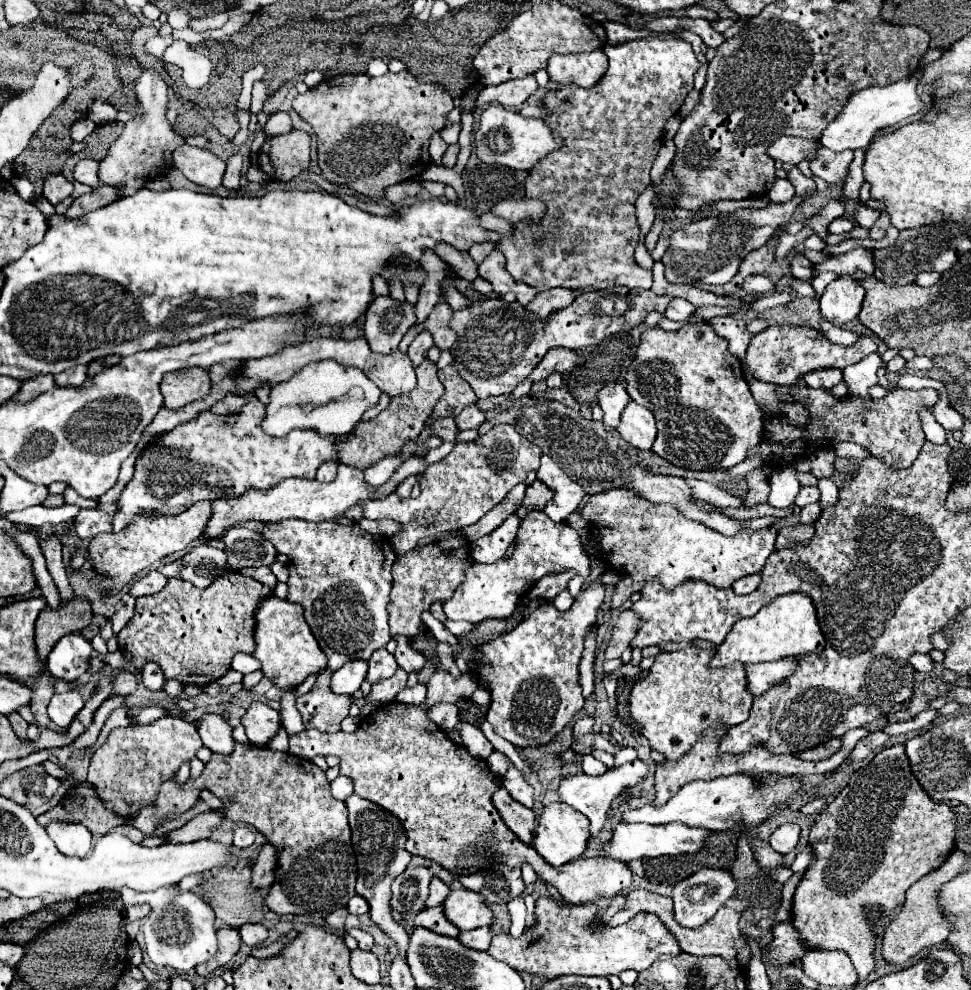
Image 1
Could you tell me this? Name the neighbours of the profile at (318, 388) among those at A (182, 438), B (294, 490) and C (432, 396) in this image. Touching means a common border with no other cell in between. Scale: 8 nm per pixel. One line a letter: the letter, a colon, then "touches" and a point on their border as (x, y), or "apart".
A: touches (294, 429)
B: apart
C: touches (351, 432)

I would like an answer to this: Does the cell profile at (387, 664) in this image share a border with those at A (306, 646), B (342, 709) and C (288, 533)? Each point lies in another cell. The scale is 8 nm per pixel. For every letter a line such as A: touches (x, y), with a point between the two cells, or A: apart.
A: apart
B: apart
C: touches (375, 650)

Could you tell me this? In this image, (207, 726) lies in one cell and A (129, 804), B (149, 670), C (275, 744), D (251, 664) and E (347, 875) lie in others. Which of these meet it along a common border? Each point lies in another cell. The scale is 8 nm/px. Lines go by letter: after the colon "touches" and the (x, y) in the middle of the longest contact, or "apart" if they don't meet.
A: touches (199, 735)
B: apart
C: apart
D: apart
E: touches (227, 754)

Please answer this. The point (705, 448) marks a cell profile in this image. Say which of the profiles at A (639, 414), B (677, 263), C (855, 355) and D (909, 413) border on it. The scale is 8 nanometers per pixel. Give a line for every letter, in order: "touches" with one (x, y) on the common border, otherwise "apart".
A: touches (653, 417)
B: apart
C: touches (741, 365)
D: touches (762, 434)

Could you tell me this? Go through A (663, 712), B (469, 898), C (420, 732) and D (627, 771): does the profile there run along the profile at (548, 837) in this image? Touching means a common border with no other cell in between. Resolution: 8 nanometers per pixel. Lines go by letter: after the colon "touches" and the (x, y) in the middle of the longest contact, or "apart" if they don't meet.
A: apart
B: apart
C: touches (549, 863)
D: touches (581, 813)

